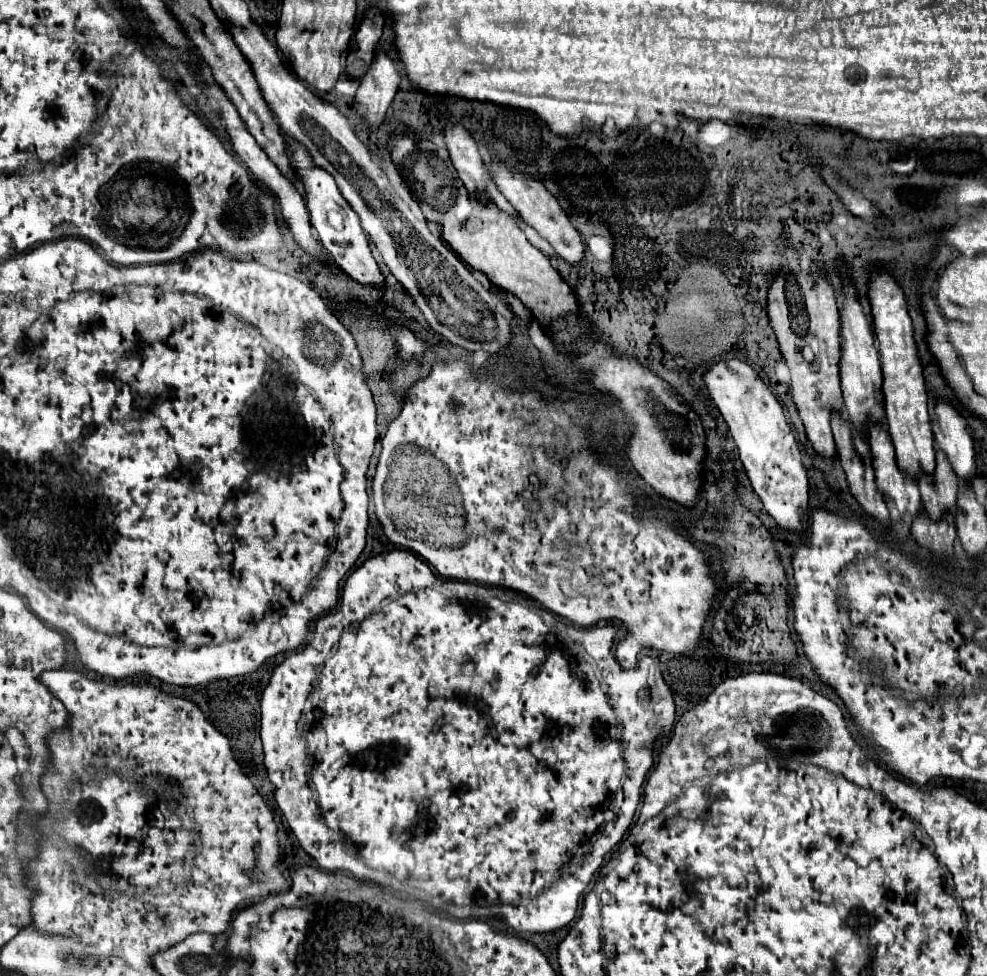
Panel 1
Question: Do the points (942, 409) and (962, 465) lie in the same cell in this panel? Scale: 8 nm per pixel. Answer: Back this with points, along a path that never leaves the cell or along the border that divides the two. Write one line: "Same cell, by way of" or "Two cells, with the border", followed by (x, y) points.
Same cell, by way of (964, 456)

